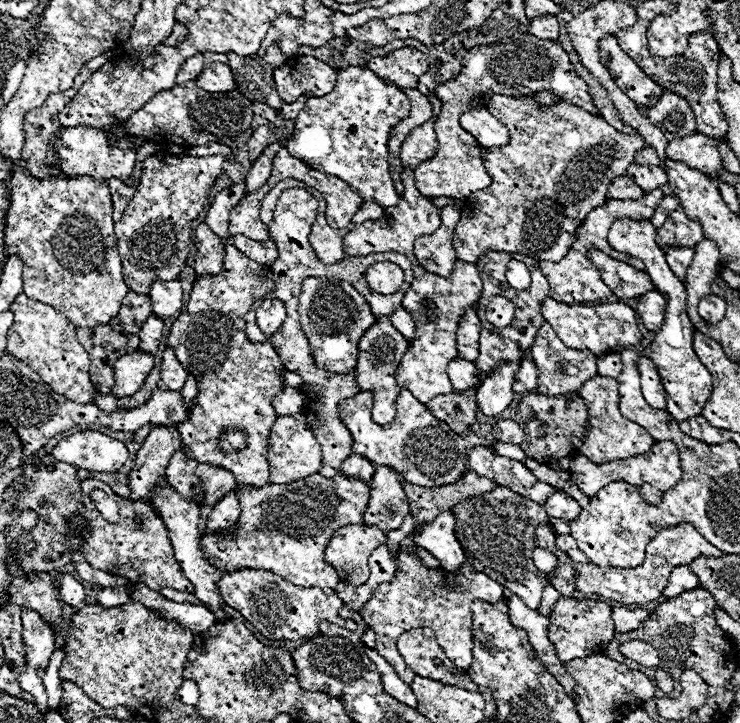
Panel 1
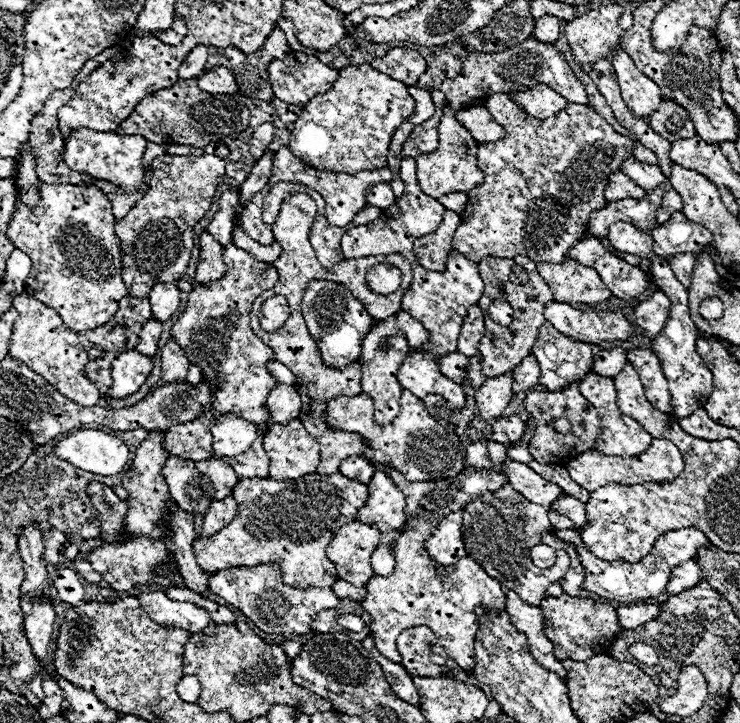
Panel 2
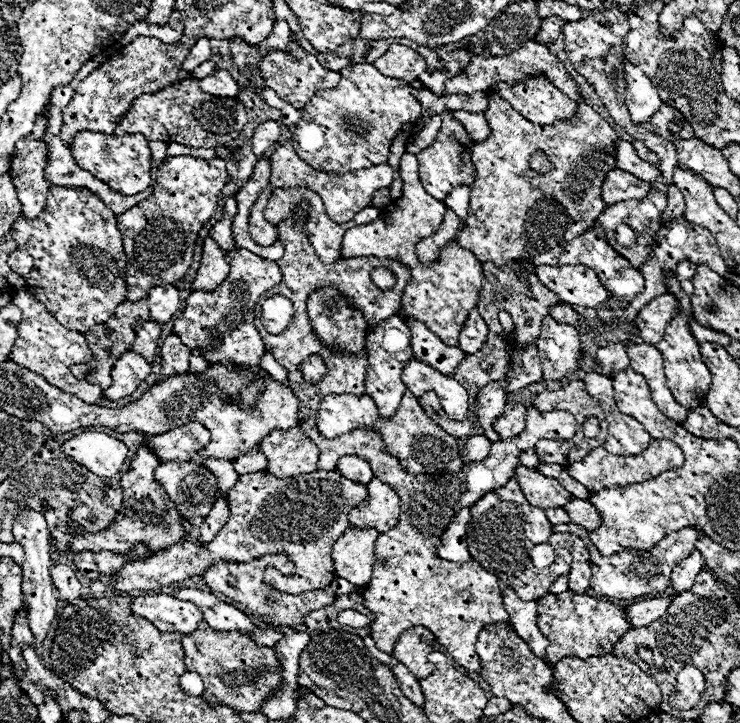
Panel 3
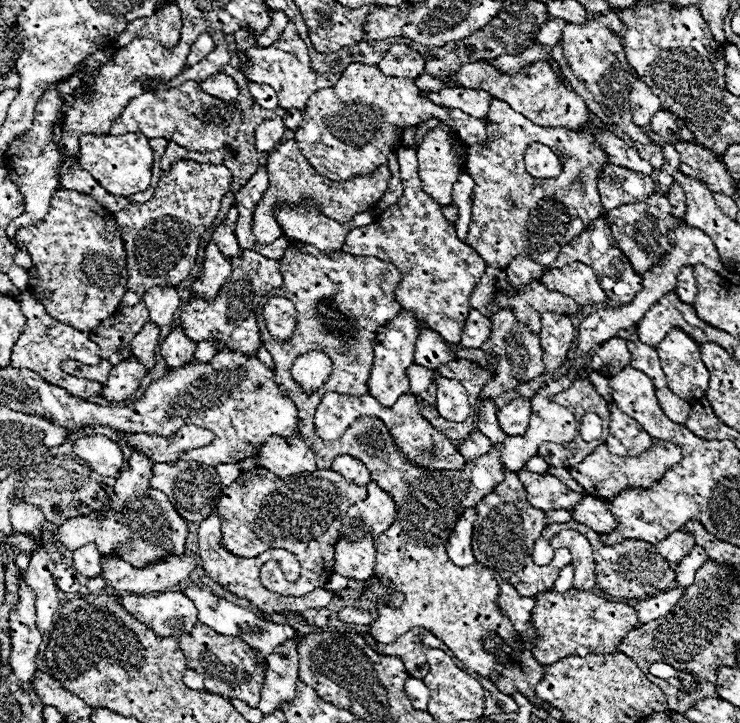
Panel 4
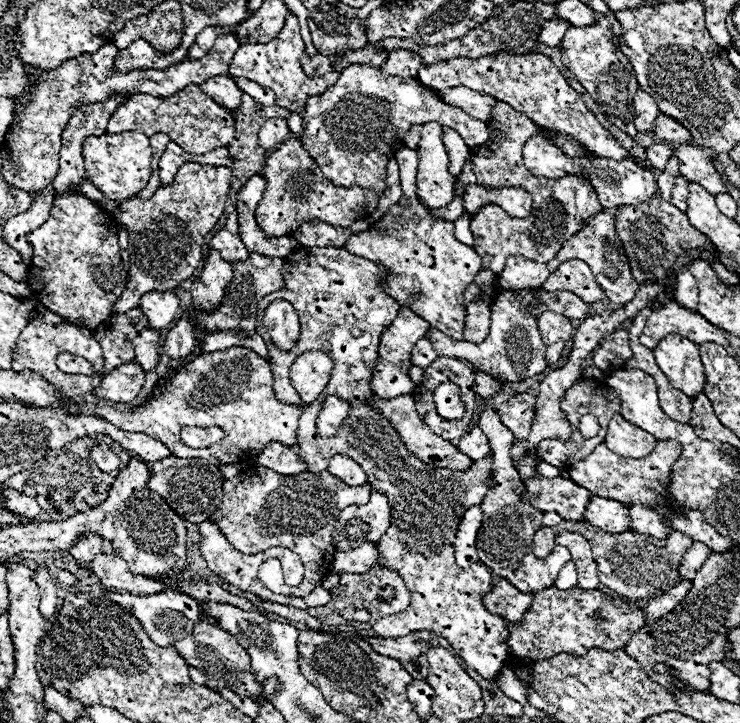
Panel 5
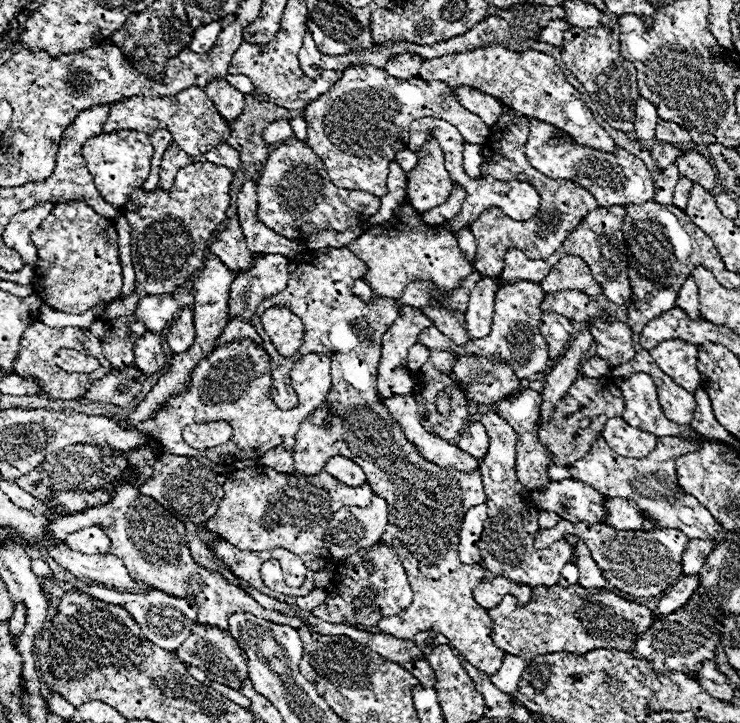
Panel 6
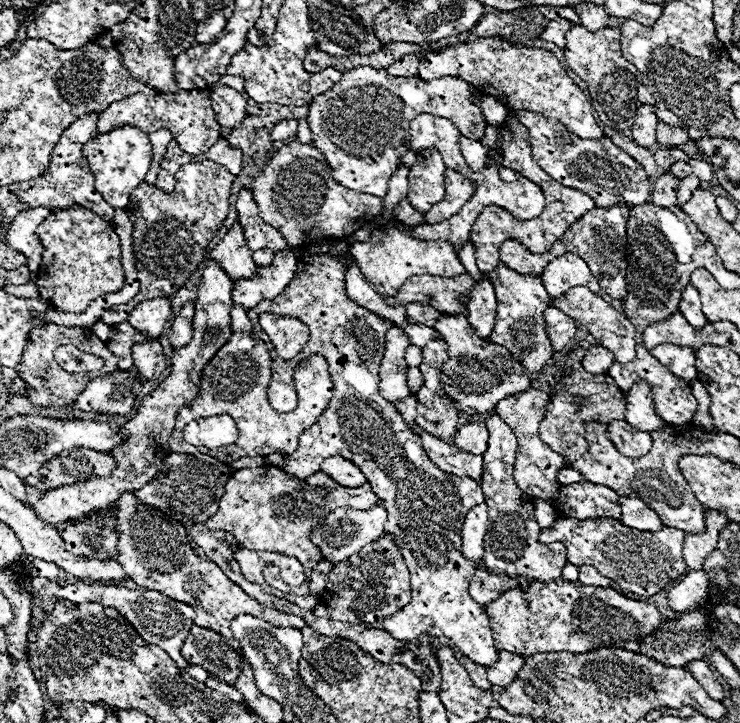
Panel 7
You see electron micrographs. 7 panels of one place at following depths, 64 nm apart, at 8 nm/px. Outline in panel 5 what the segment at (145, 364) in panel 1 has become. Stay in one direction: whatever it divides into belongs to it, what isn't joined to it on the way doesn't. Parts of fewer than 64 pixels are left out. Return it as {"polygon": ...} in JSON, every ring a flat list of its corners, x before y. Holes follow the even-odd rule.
{"polygon":[[136,362,122,364,120,368,114,368,112,372,108,372,92,394,102,400,126,404,136,398,136,394,144,384,144,378,146,378,146,372]]}

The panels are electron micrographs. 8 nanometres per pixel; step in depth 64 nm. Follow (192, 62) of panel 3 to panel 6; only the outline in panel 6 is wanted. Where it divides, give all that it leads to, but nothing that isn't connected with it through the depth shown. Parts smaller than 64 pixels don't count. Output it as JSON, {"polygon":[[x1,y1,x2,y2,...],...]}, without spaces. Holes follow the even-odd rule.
{"polygon":[[218,20,204,24,202,28,198,28,194,32,194,38,192,38,188,48,194,50,194,52,208,52,212,48,212,44,216,44,216,38,218,38,220,32,222,32,222,26,220,26]]}

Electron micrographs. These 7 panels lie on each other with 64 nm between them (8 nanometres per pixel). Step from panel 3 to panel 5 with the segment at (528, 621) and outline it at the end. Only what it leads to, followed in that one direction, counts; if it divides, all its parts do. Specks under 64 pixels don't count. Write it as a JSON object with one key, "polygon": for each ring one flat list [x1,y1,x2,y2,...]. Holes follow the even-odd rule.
{"polygon":[[500,578,494,584,494,592,488,592,482,596,482,604,490,608,490,612,500,612,512,622,520,622,522,614,530,608,532,604,532,594,530,592,518,592,508,580]]}

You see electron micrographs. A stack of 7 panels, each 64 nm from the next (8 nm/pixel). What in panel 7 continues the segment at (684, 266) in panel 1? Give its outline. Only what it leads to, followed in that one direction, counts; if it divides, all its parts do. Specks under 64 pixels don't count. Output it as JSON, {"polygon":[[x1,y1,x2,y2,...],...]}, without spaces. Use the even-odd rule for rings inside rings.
{"polygon":[[688,284,686,290,682,292,680,312,682,312,682,316,688,320,688,324,690,324,692,328,702,328,704,324,708,324,708,322,706,322,706,316,704,316,704,312,702,312,700,306,702,306,702,304,700,304,700,296,698,296,696,288,694,288,692,284]]}

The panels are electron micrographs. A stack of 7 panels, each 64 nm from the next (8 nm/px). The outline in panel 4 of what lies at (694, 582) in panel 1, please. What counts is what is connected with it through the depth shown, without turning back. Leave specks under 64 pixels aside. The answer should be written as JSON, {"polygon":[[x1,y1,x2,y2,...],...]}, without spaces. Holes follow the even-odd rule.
{"polygon":[[694,546,692,552,676,566,676,582,678,582,678,586,680,586,680,588,688,588,688,586,694,582,696,570,698,570,706,560,708,560,706,550]]}

